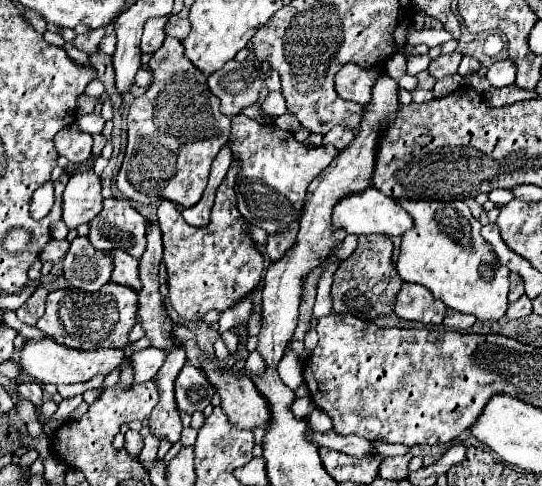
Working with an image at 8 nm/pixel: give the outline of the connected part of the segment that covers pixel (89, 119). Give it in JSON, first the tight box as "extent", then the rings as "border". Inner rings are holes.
{"extent":[78,112,106,136],"border":[[[92,112],[92,114],[86,114],[86,116],[78,118],[78,128],[82,132],[92,134],[92,136],[94,134],[100,134],[104,130],[104,124],[106,124],[106,120],[98,112]]]}

